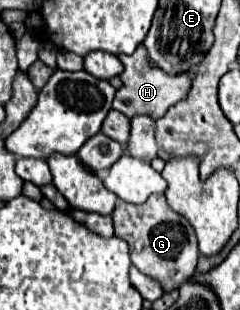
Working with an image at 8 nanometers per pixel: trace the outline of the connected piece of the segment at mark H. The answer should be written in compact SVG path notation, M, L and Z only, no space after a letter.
M138 47L138 51L134 51L132 55L120 55L120 61L124 63L124 73L120 75L120 79L124 81L124 87L116 91L112 109L118 109L120 113L124 113L130 119L136 115L144 115L144 113L150 113L154 119L162 117L168 111L168 107L172 107L174 103L184 99L186 91L190 89L188 73L168 77L164 71L154 71L150 67L150 63L146 63L144 47Z

